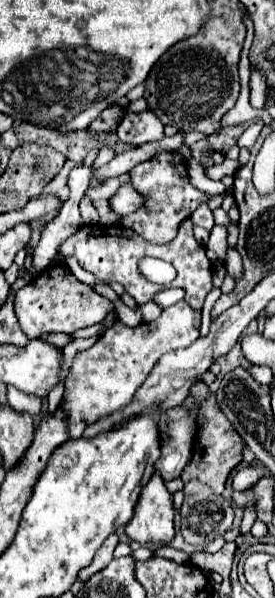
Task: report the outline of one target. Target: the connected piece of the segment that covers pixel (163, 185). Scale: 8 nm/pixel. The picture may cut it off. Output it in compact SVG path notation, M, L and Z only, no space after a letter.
M175 151L159 153L147 161L139 163L137 167L133 167L131 169L131 185L147 197L147 203L141 209L137 209L135 213L123 217L121 225L135 229L143 239L155 241L155 243L171 241L177 235L179 223L183 219L187 219L195 211L195 207L199 207L199 203L207 201L207 193L195 189L189 183L187 161L181 159L179 153L175 155Z

